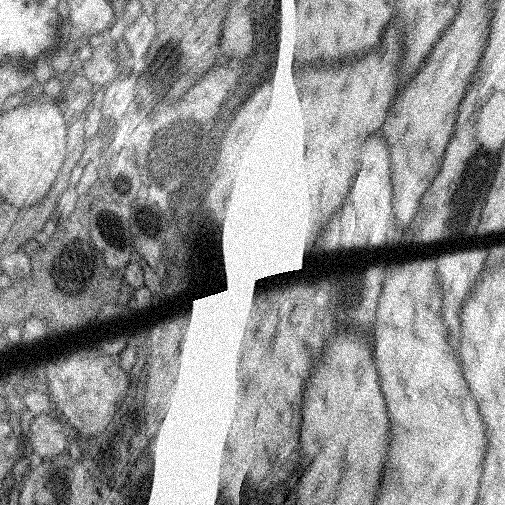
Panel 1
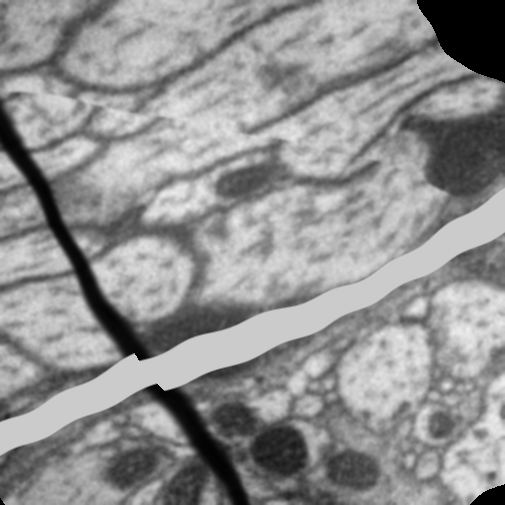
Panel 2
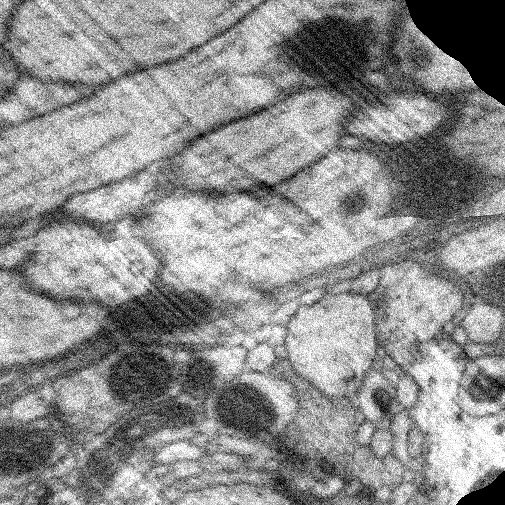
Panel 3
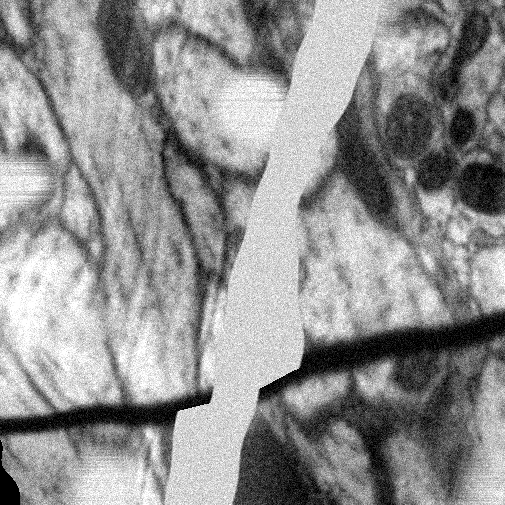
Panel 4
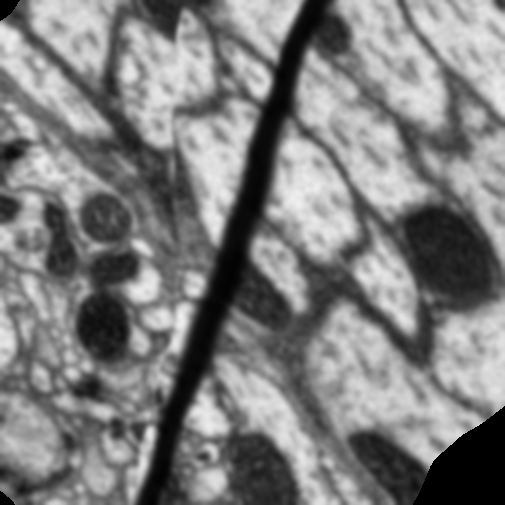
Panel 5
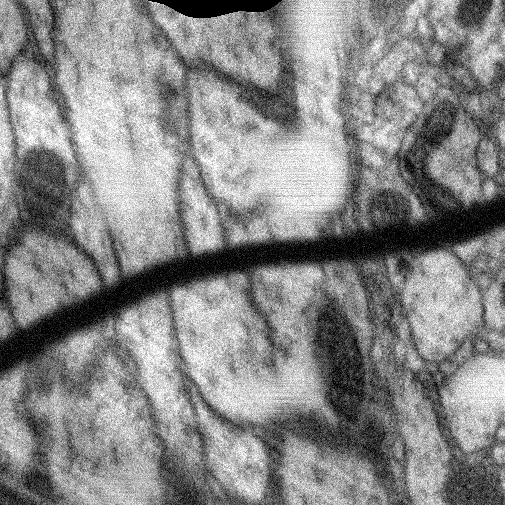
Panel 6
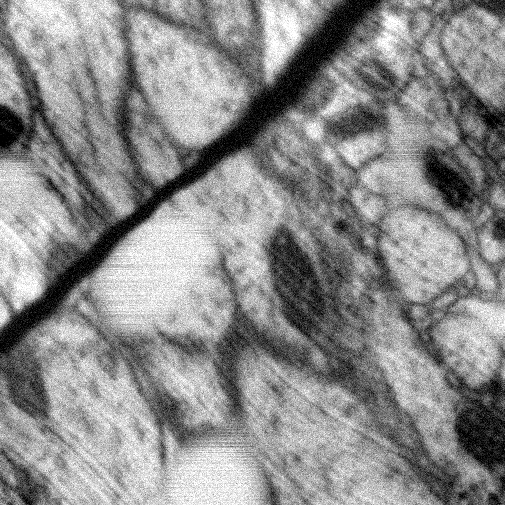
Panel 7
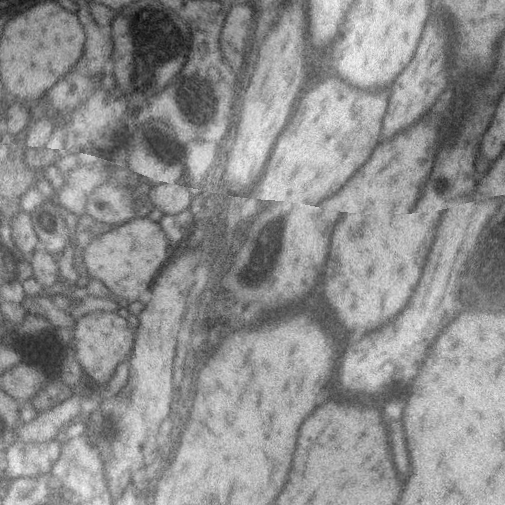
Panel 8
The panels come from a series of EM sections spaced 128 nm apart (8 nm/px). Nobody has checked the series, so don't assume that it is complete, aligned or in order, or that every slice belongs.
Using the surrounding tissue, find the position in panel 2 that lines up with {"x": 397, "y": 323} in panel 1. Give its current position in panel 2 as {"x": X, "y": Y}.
{"x": 231, "y": 115}

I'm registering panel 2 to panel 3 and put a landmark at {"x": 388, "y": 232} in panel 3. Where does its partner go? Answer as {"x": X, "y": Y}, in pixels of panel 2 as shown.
{"x": 412, "y": 231}

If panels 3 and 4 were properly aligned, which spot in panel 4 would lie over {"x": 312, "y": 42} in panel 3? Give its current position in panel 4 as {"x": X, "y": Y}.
{"x": 258, "y": 480}

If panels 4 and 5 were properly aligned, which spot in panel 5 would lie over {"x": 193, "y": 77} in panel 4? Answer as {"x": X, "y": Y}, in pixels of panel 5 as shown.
{"x": 166, "y": 85}

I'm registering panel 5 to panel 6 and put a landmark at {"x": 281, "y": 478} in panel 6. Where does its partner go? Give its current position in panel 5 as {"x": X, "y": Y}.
{"x": 358, "y": 287}

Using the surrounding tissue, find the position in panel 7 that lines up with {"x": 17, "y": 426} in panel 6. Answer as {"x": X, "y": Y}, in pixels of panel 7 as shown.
{"x": 16, "y": 418}

